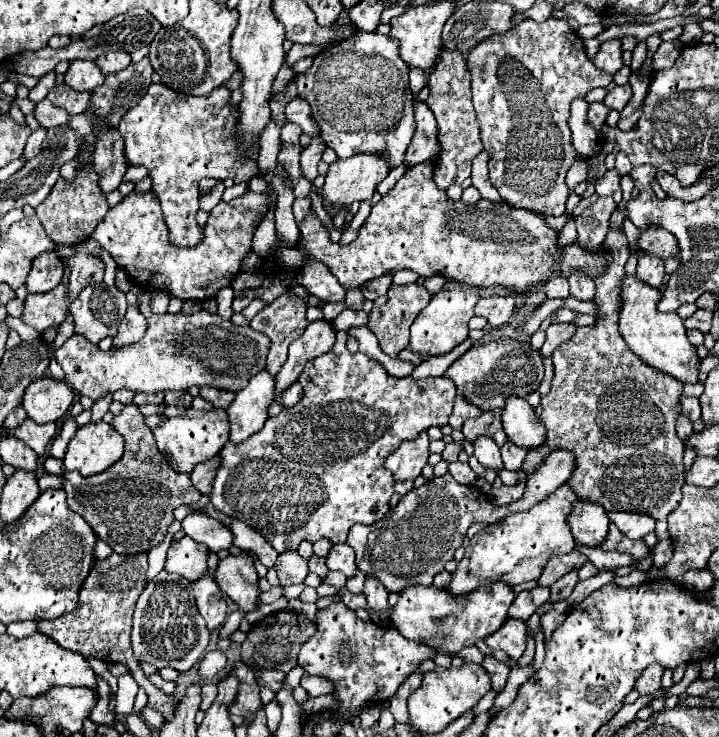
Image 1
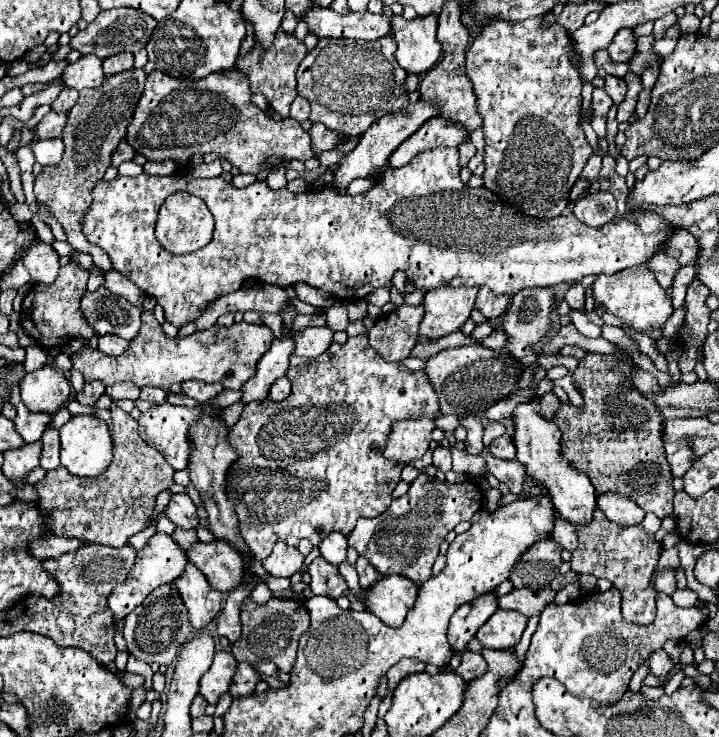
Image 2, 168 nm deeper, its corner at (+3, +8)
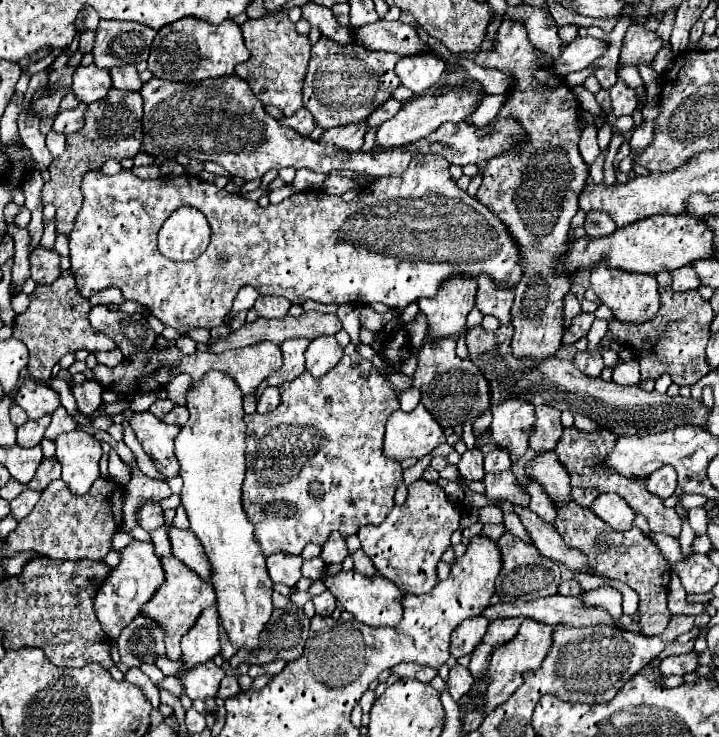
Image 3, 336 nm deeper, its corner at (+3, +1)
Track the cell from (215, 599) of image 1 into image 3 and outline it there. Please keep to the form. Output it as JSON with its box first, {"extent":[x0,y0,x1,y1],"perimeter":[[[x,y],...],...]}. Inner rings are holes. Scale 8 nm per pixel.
{"extent":[141,555,217,661],"perimeter":[[[173,555],[163,557],[163,569],[167,571],[167,583],[163,583],[163,587],[159,587],[159,591],[155,593],[155,599],[151,599],[151,603],[147,603],[147,607],[141,613],[149,615],[157,623],[161,623],[161,627],[165,627],[167,657],[175,661],[175,659],[179,659],[181,637],[197,623],[203,609],[215,605],[217,595],[209,583],[203,583],[203,579],[199,579],[199,575],[195,575],[195,571],[191,571],[187,565],[179,563],[179,559],[175,559]]]}

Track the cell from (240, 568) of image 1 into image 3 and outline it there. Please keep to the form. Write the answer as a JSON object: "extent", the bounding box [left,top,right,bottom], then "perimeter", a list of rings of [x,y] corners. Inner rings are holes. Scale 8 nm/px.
{"extent":[169,527,213,583],"perimeter":[[[169,527],[169,537],[171,537],[173,555],[181,563],[185,563],[189,569],[193,569],[203,581],[211,583],[211,577],[213,577],[211,563],[203,551],[203,545],[199,543],[199,539],[191,531],[179,531],[173,527]]]}

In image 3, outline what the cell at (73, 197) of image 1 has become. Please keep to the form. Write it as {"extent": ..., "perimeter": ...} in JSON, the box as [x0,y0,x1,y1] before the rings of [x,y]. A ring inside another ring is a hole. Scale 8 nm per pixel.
{"extent":[41,87,143,235],"perimeter":[[[111,87],[107,97],[95,103],[89,103],[85,109],[85,125],[73,135],[67,135],[67,147],[61,157],[57,157],[49,165],[51,179],[41,189],[43,203],[53,203],[57,207],[57,235],[69,235],[73,231],[75,215],[81,209],[83,193],[81,183],[83,175],[89,171],[99,171],[105,161],[109,159],[125,159],[135,157],[141,151],[141,139],[143,139],[143,99],[137,91],[121,91]]]}

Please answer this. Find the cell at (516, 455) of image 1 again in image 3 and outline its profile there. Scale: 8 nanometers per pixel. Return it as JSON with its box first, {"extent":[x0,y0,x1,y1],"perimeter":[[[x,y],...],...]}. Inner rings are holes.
{"extent":[485,447,511,473],"perimeter":[[[497,447],[495,451],[485,455],[485,473],[501,473],[509,469],[511,469],[511,459],[503,447]]]}

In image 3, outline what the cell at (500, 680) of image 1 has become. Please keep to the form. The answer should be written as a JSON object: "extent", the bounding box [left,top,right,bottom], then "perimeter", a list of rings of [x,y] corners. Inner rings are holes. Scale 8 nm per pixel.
{"extent":[449,665,473,701],"perimeter":[[[455,665],[451,671],[449,671],[449,693],[455,701],[459,701],[465,693],[469,693],[471,685],[473,685],[473,675],[467,667],[463,665]]]}

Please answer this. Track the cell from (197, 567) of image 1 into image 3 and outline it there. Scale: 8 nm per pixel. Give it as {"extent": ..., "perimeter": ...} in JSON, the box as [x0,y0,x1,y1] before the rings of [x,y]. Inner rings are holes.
{"extent":[95,541,165,639],"perimeter":[[[145,541],[129,543],[121,551],[121,563],[111,571],[107,583],[103,583],[103,589],[99,589],[99,595],[95,597],[95,611],[103,631],[111,639],[117,639],[121,629],[127,627],[141,613],[141,609],[151,601],[151,597],[163,583],[165,583],[165,571],[161,559],[155,555],[153,543]]]}

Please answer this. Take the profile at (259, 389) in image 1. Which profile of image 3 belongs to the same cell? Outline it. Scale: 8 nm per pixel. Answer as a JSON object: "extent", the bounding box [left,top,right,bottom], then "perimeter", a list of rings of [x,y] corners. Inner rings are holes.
{"extent":[267,339,309,387],"perimeter":[[[291,339],[291,341],[285,341],[281,345],[281,351],[283,351],[283,365],[279,371],[275,371],[267,383],[273,385],[273,387],[279,387],[281,383],[285,381],[291,381],[295,379],[297,375],[301,375],[305,371],[305,349],[307,349],[307,343],[309,339]]]}

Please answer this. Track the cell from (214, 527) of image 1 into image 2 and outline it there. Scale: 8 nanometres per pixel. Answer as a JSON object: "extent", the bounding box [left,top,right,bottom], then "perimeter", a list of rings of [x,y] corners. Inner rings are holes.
{"extent":[165,494,199,528],"perimeter":[[[173,494],[167,508],[165,508],[165,516],[181,528],[195,528],[199,524],[197,520],[197,510],[193,500],[187,494]]]}

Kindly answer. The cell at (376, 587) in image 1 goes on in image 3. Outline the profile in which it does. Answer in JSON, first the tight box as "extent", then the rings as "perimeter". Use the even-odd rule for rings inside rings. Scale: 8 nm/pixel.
{"extent":[353,549,377,577],"perimeter":[[[359,549],[359,551],[355,551],[353,555],[353,563],[355,563],[355,571],[357,573],[361,573],[361,575],[365,575],[365,577],[373,577],[375,573],[377,573],[377,569],[373,567],[373,563],[371,563],[371,559]]]}

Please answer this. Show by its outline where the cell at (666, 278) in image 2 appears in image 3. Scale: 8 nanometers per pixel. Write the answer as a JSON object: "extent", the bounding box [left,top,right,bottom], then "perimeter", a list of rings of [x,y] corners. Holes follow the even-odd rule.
{"extent":[671,267,701,291],"perimeter":[[[679,267],[671,271],[673,277],[673,291],[687,291],[687,289],[697,289],[701,285],[697,273],[691,267]]]}

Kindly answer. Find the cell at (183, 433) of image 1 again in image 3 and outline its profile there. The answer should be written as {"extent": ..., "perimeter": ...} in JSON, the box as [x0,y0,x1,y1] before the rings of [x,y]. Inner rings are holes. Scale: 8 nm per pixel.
{"extent":[129,411,179,477],"perimeter":[[[149,411],[135,413],[129,421],[131,429],[135,431],[143,451],[153,459],[159,473],[165,477],[177,477],[179,475],[179,461],[173,453],[173,441],[175,435],[179,435],[179,425],[169,425]]]}

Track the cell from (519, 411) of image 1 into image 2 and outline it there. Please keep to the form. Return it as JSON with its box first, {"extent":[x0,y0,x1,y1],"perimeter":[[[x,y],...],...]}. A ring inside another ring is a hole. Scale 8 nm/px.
{"extent":[513,404,597,524],"perimeter":[[[519,404],[515,408],[513,420],[515,420],[515,428],[517,428],[515,430],[517,460],[525,466],[527,476],[531,476],[535,482],[545,486],[555,510],[565,520],[569,520],[571,524],[587,524],[593,518],[593,510],[597,508],[595,488],[583,472],[579,472],[577,468],[571,468],[571,464],[561,456],[559,428],[553,422],[539,418],[539,414],[533,410],[531,404]]]}

